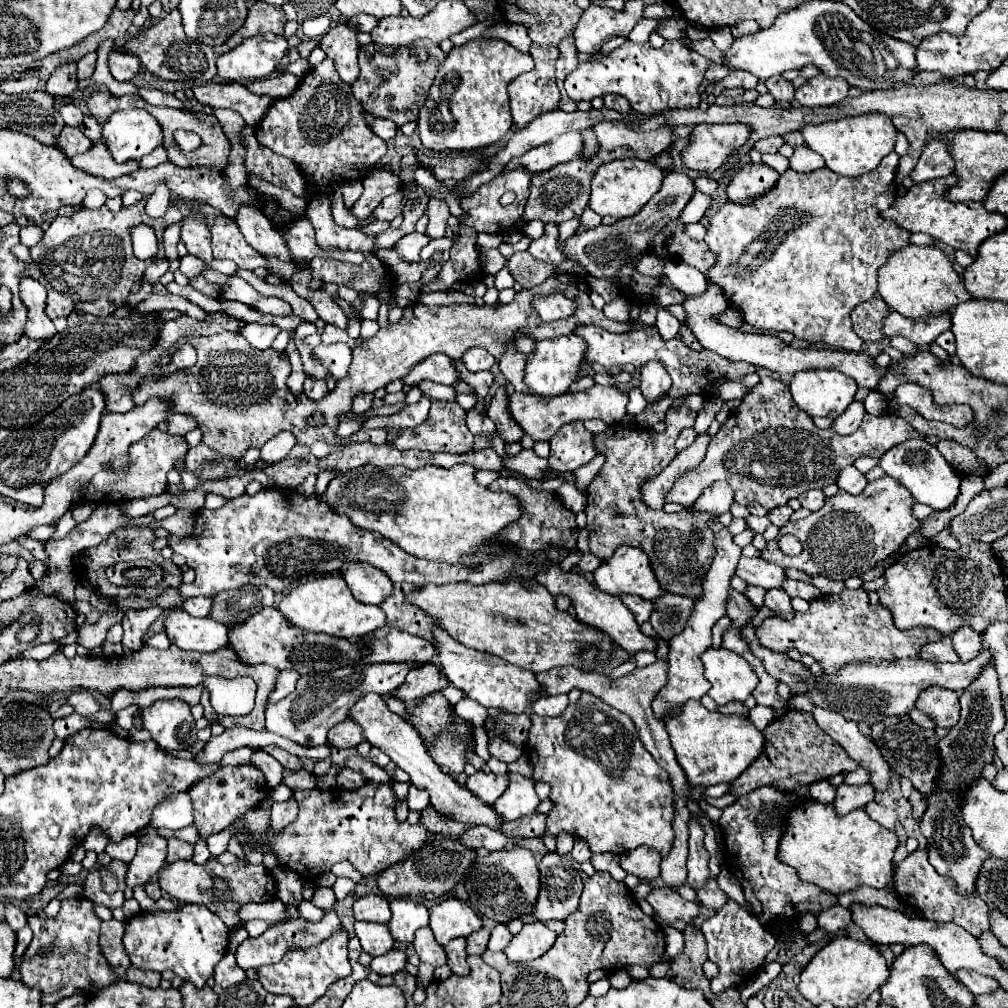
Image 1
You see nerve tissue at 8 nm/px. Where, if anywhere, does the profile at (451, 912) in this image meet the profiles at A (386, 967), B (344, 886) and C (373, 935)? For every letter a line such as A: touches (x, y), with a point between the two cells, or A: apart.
A: apart
B: apart
C: apart

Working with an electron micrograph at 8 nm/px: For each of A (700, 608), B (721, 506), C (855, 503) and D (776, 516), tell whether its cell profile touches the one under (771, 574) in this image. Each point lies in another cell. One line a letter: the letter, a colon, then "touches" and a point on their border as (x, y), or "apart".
A: touches (737, 564)
B: apart
C: touches (771, 561)
D: apart

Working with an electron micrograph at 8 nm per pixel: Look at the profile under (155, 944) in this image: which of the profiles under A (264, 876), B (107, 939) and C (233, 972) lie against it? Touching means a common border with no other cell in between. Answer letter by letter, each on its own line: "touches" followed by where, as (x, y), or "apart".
A: touches (211, 911)
B: touches (123, 944)
C: touches (218, 963)

